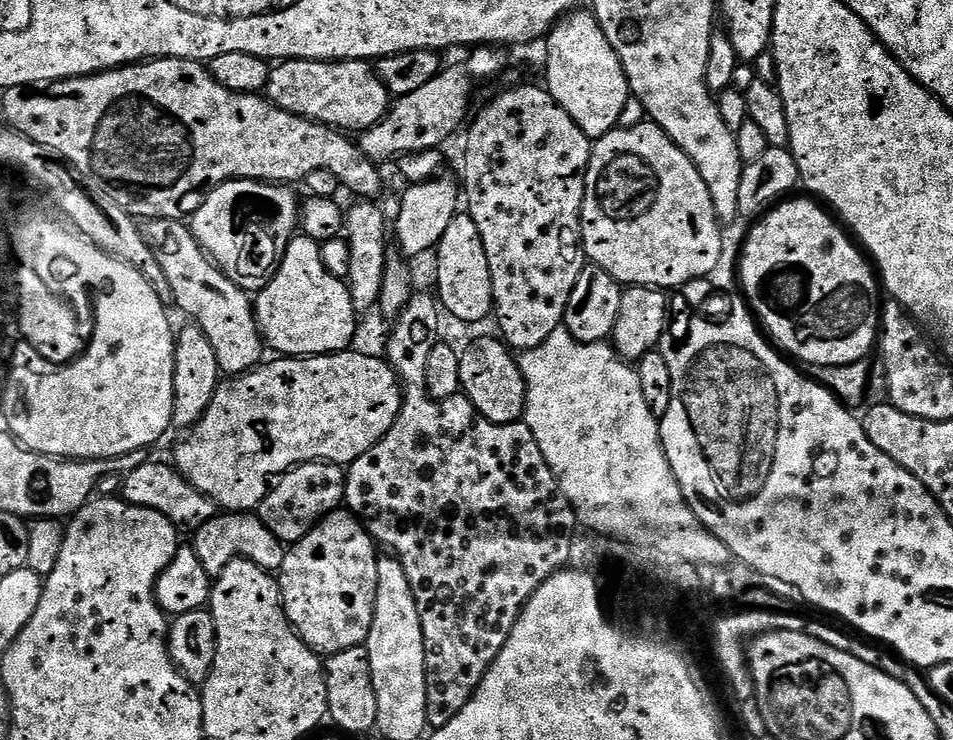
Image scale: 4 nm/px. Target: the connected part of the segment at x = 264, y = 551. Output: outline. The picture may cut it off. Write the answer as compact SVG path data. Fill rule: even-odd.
M225 511L195 529L193 536L196 537L190 540L190 546L198 554L198 562L202 562L206 574L213 578L220 576L231 560L249 560L273 574L279 573L284 561L286 545L252 512Z

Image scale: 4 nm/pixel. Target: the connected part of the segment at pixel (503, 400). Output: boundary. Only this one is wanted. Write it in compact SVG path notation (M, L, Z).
M480 336L460 352L460 387L487 420L495 424L514 424L523 421L528 391L513 349L503 339L493 336Z

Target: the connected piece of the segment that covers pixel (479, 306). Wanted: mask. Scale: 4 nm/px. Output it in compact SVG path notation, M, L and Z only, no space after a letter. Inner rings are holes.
M457 214L446 234L442 234L434 249L436 256L436 288L443 311L464 324L476 324L493 315L490 262L486 258L486 246L482 246L482 234L474 226L474 218Z

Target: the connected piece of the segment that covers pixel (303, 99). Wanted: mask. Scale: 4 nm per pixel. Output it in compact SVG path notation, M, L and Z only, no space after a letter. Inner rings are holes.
M281 60L268 73L266 96L290 114L307 116L349 134L374 127L390 107L389 90L367 60Z

